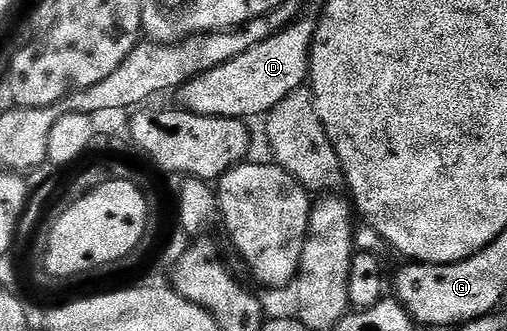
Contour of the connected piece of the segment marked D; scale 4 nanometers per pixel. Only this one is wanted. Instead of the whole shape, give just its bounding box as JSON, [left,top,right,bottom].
[178,17,316,121]

